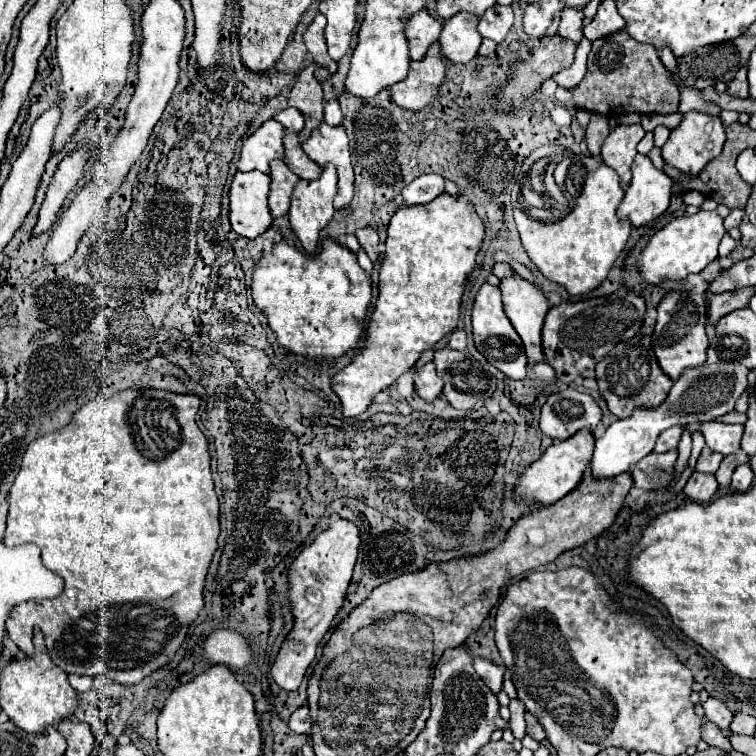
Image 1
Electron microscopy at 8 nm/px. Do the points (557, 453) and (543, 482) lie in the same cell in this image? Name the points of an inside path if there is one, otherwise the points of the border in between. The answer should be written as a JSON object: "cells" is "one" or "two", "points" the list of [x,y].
{"cells":"one","points":[[551,465]]}

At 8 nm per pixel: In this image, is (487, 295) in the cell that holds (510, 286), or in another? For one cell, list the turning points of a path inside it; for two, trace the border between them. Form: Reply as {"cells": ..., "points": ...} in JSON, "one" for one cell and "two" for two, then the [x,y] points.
{"cells":"two","points":[[499,286],[505,315],[507,315],[508,320],[511,321],[515,331],[519,334],[520,340],[523,342],[528,365]]}

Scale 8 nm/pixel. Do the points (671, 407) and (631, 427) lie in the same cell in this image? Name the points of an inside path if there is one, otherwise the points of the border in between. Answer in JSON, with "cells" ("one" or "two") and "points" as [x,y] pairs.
{"cells":"one","points":[[650,415]]}

